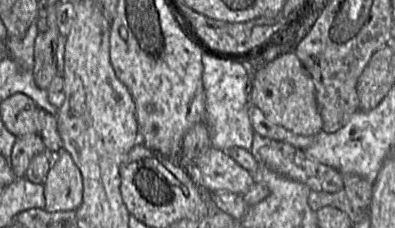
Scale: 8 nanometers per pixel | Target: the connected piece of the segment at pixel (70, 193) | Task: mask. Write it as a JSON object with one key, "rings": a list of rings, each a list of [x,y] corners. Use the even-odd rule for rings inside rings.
{"rings":[[[64,149],[52,157],[52,164],[42,183],[48,212],[76,210],[83,197],[82,175],[71,155]]]}

